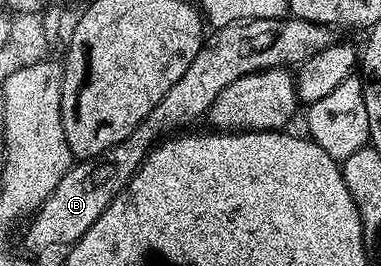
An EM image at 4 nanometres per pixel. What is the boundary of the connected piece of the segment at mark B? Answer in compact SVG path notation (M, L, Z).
M293 16L229 22L227 26L217 27L213 33L211 38L209 35L203 41L192 64L188 64L188 72L184 72L184 76L180 76L180 80L168 88L168 96L164 96L164 100L160 100L160 104L148 112L146 119L128 137L95 158L75 161L60 184L52 188L50 195L39 204L29 219L30 227L26 230L28 249L50 250L53 246L69 248L81 240L84 232L88 232L88 228L100 220L104 208L108 208L118 193L126 189L155 143L179 128L189 127L186 125L196 121L201 114L203 117L216 96L220 96L220 92L224 92L232 80L240 80L240 76L255 74L257 70L297 67L312 56L324 52L336 41L335 31L331 27Z

